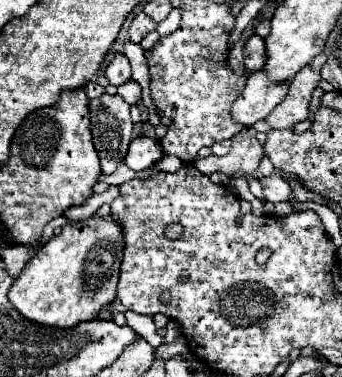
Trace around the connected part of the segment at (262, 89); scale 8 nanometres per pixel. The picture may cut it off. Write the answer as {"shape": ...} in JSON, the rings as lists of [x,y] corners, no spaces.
{"shape":[[[255,71],[247,77],[247,85],[243,89],[243,93],[237,97],[237,101],[233,103],[233,109],[231,109],[231,117],[235,123],[241,123],[245,127],[251,127],[255,121],[261,121],[265,119],[281,101],[283,97],[287,95],[287,87],[289,83],[285,85],[275,85],[269,81],[269,77],[263,73],[263,71]]]}

